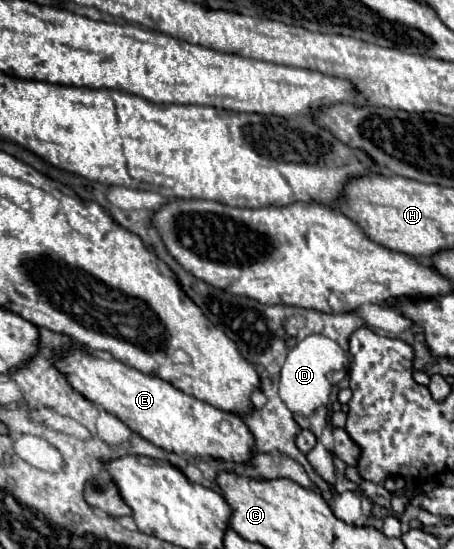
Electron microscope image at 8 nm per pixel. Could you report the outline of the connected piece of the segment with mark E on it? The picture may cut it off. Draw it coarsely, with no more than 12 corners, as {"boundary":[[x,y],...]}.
{"boundary":[[68,351],[68,383],[170,453],[248,463],[234,413]]}

